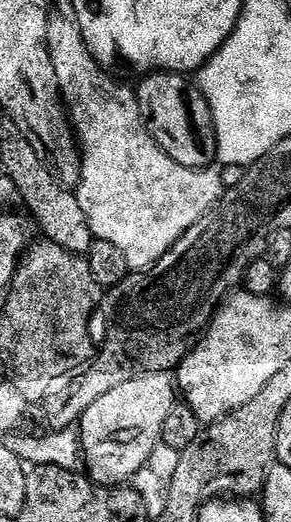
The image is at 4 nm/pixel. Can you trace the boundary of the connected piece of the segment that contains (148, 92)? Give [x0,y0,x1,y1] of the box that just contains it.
[137,75,217,171]

